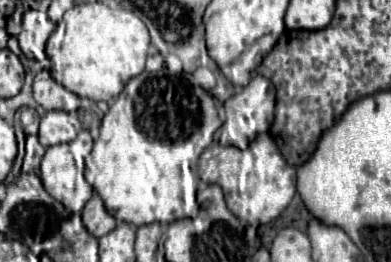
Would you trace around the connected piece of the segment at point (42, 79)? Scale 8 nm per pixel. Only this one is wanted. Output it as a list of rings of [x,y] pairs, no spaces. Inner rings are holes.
[[[48,70],[38,72],[34,78],[34,100],[38,100],[46,110],[64,110],[74,114],[80,108],[80,98],[54,82]]]

